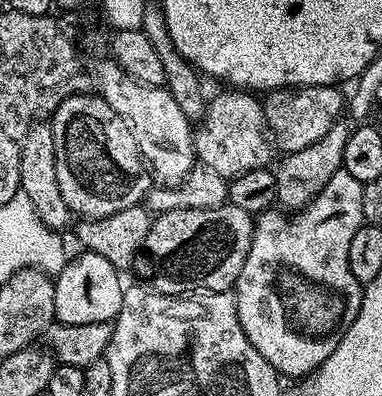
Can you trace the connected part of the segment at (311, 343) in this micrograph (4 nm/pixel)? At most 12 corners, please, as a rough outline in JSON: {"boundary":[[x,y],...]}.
{"boundary":[[363,183],[255,220],[238,321],[311,376],[358,317]]}

